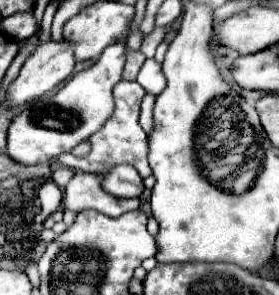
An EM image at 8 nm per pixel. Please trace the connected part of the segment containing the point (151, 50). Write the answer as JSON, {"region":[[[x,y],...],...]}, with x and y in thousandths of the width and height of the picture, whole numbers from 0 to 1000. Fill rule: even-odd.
{"region":[[[556,95],[541,115],[527,115],[527,122],[513,129],[505,169],[520,176],[527,197],[548,197],[548,190],[556,190],[556,163],[577,149],[584,129],[591,129],[591,95]]]}

